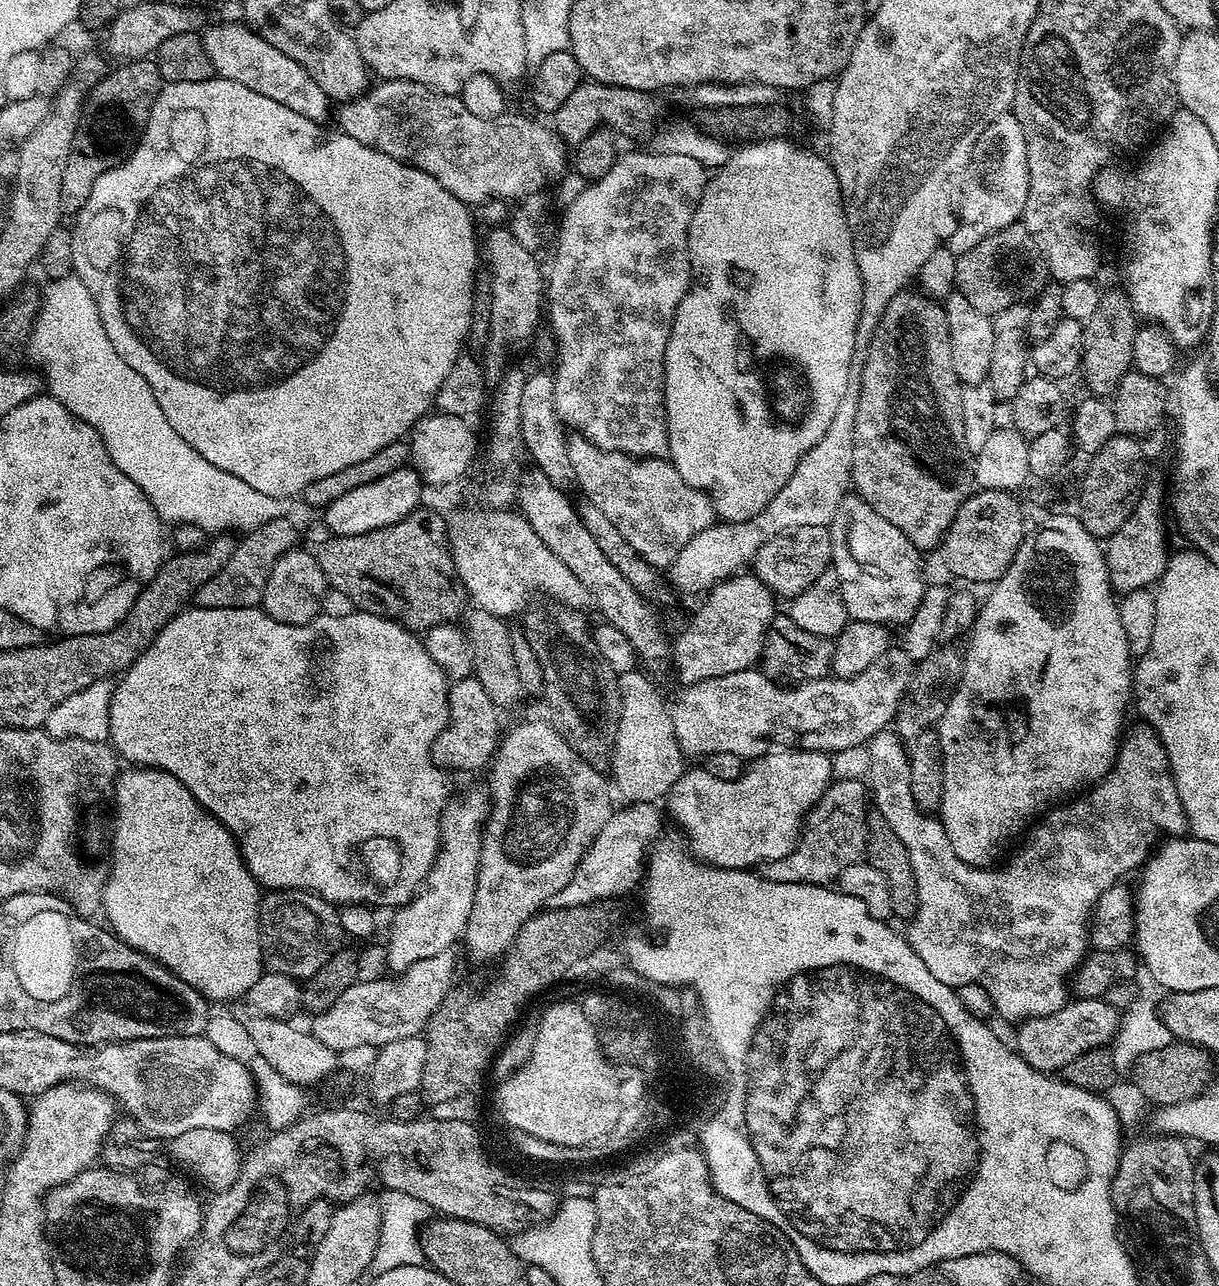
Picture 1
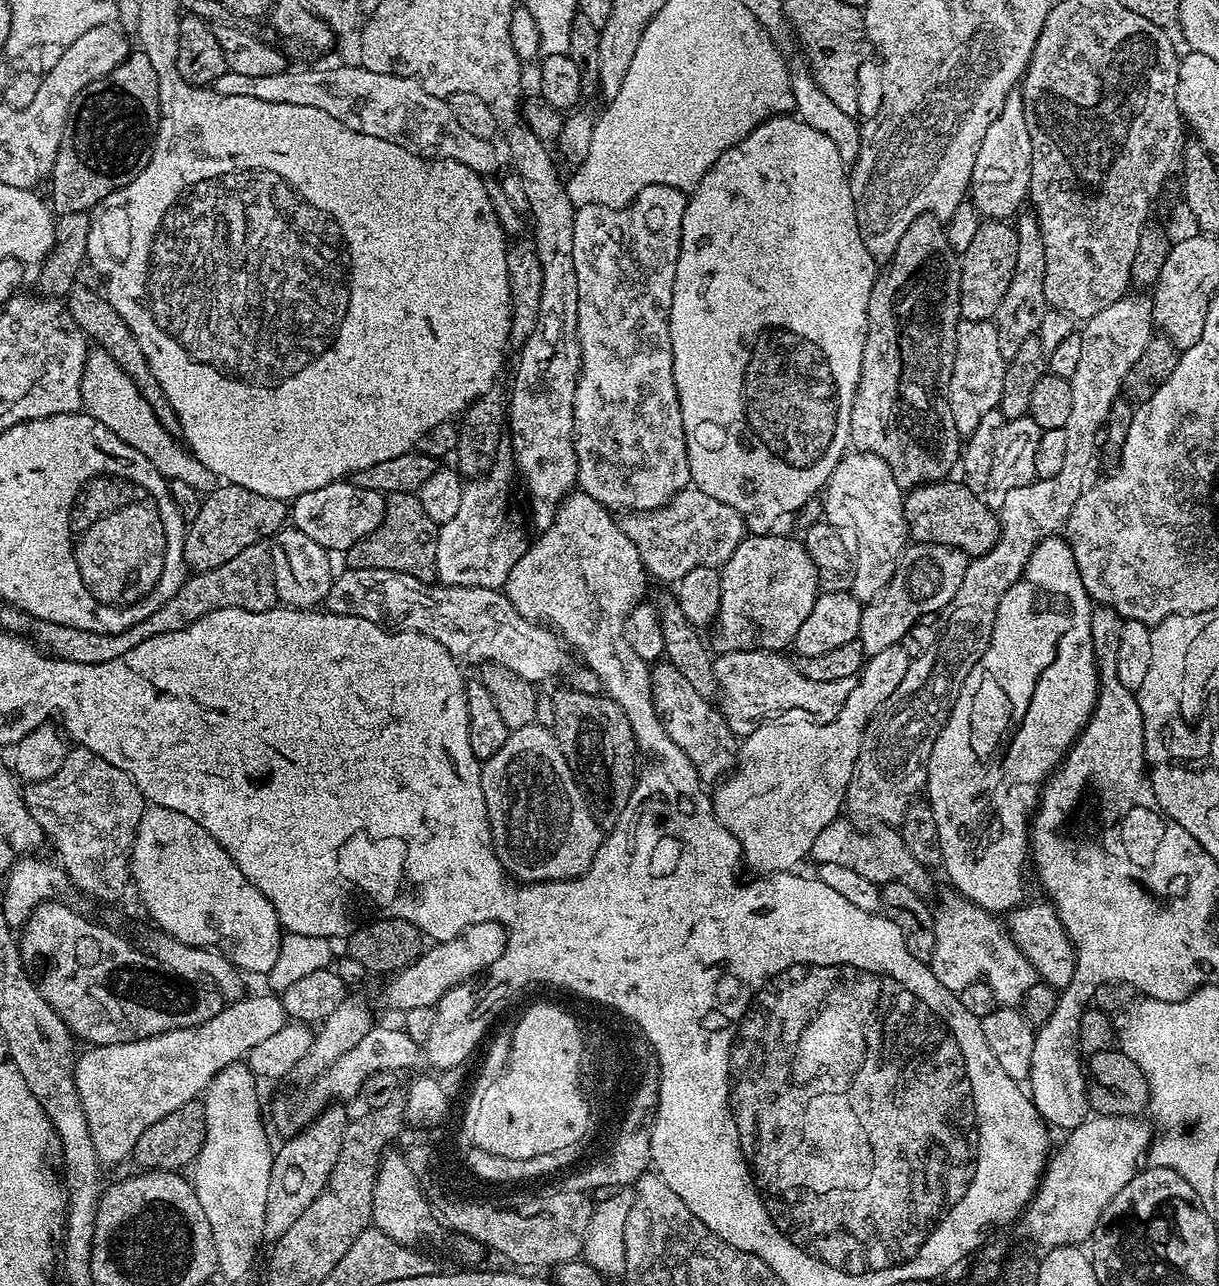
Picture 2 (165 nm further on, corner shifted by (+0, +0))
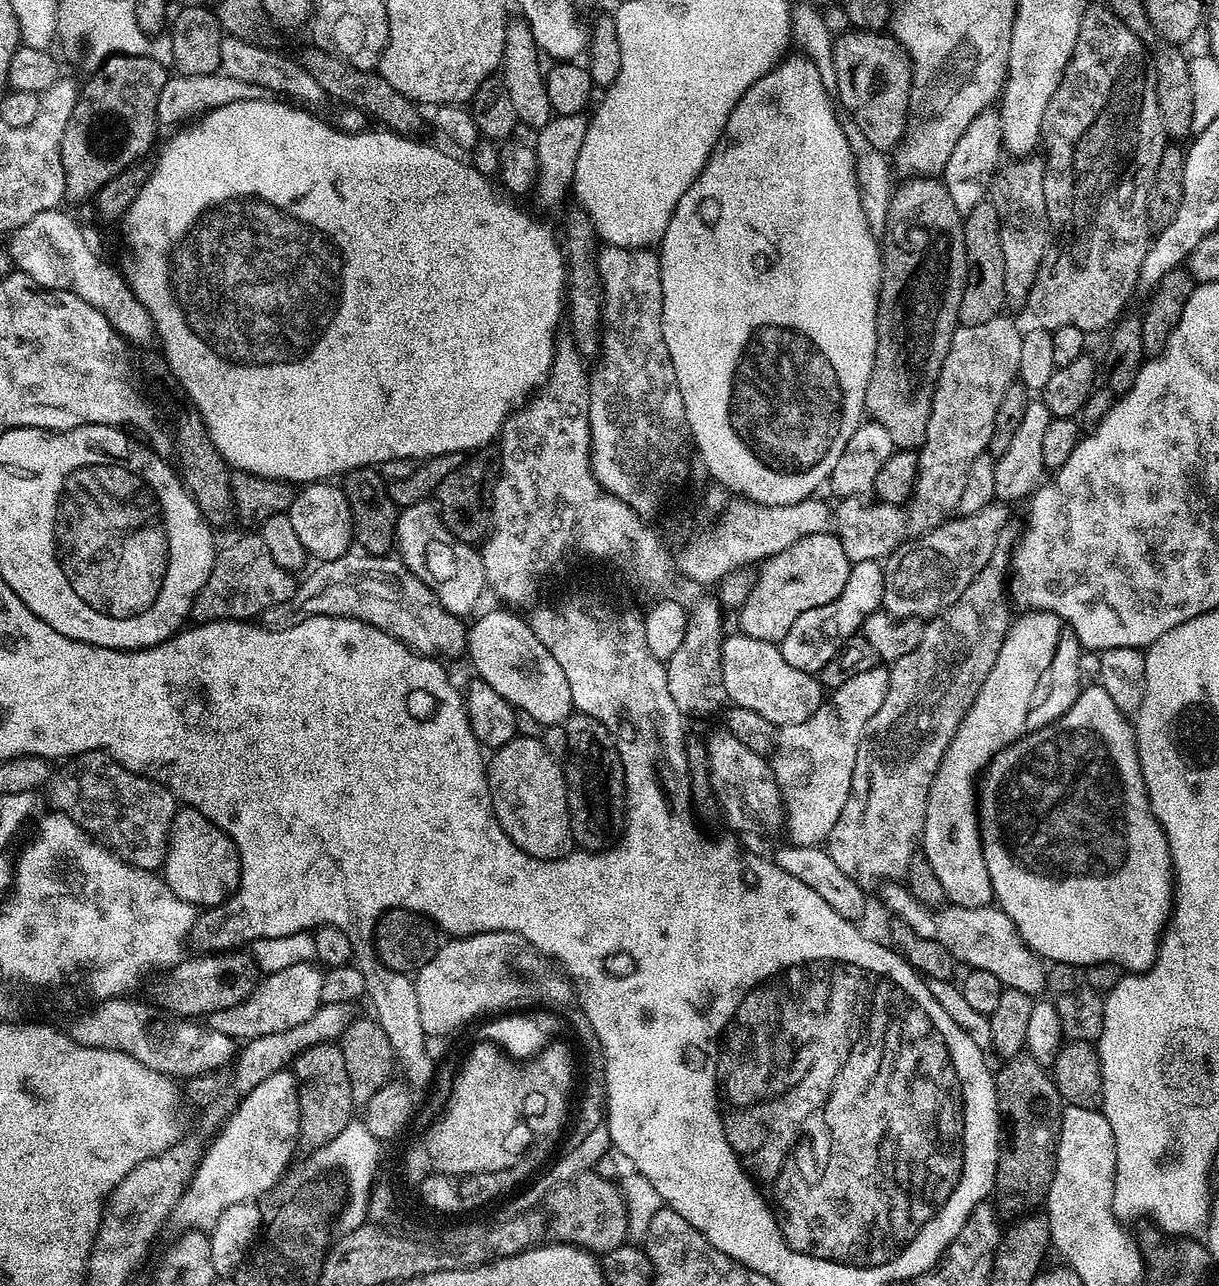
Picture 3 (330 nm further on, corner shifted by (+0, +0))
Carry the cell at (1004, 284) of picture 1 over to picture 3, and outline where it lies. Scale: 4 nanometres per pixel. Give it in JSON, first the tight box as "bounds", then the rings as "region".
{"bounds":[960,199,1006,326],"region":[[[991,199],[978,202],[974,210],[963,217],[964,241],[966,242],[966,262],[968,263],[968,281],[960,303],[960,324],[979,326],[981,322],[990,322],[990,318],[1005,311],[1006,301],[1006,262],[1002,262],[1002,238],[998,210],[994,210]]]}

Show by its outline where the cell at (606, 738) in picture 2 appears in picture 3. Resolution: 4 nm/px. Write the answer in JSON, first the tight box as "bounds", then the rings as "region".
{"bounds":[563,711,626,850],"region":[[[573,711],[563,725],[568,739],[564,780],[568,784],[568,816],[572,820],[572,839],[581,849],[603,850],[621,839],[622,825],[626,820],[624,767],[618,754],[616,737],[606,730],[606,726],[602,726],[602,722],[598,722],[598,718],[587,716],[585,712]]]}

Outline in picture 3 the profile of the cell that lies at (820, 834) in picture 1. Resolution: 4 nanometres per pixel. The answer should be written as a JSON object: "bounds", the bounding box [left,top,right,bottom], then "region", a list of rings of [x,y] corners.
{"bounds":[879,882,1048,998],"region":[[[884,882],[879,885],[880,900],[893,913],[893,917],[906,922],[918,938],[937,940],[951,954],[953,961],[960,960],[969,969],[990,970],[990,974],[1003,982],[1005,988],[1022,990],[1036,998],[1047,989],[1048,968],[1038,953],[1024,941],[1019,929],[998,906],[967,908],[949,903],[943,907],[924,905],[912,894],[904,882]]]}

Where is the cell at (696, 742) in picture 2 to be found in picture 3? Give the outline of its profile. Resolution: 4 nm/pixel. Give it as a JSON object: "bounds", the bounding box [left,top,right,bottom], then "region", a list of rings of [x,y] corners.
{"bounds":[706,730,785,834],"region":[[[727,730],[716,732],[706,740],[708,751],[709,782],[711,784],[711,795],[716,796],[720,808],[724,811],[724,820],[729,824],[731,831],[736,834],[740,832],[776,832],[785,827],[784,799],[780,793],[780,787],[776,776],[772,773],[772,765],[761,753],[750,750],[738,738],[734,738]]]}

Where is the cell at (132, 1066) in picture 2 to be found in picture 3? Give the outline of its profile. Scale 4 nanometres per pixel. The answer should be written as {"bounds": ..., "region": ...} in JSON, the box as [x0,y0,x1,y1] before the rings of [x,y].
{"bounds":[207,962,324,1042],"region":[[[312,962],[267,973],[257,983],[256,989],[242,1002],[238,1002],[238,1006],[218,1010],[207,1017],[207,1027],[226,1034],[237,1042],[247,1042],[266,1034],[290,1030],[290,1026],[302,1026],[302,1022],[306,1022],[306,1018],[313,1016],[320,1008],[323,981],[324,972]]]}

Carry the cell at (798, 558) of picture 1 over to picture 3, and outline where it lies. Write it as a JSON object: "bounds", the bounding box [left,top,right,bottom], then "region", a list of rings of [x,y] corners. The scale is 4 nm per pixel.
{"bounds":[834,314,1023,564],"region":[[[1001,314],[990,318],[990,322],[981,322],[979,326],[960,326],[952,335],[950,350],[946,350],[946,358],[938,374],[930,422],[926,422],[926,438],[916,452],[918,472],[908,501],[904,504],[863,504],[860,496],[845,496],[839,501],[840,505],[835,505],[834,535],[840,539],[846,558],[853,564],[867,560],[883,561],[907,540],[918,538],[957,515],[962,489],[966,486],[966,474],[970,474],[974,458],[988,451],[988,443],[994,430],[994,414],[998,414],[1002,394],[1006,394],[1008,387],[1017,379],[1023,335],[1021,329],[1016,329],[1015,322],[1006,317],[1007,315]]]}

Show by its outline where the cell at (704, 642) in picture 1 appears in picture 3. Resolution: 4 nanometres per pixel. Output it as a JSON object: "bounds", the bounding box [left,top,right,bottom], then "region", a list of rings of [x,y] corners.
{"bounds":[738,531,852,645],"region":[[[831,531],[810,534],[794,542],[794,546],[786,546],[786,550],[768,557],[759,565],[760,573],[754,576],[748,596],[738,609],[739,631],[750,638],[779,645],[780,640],[786,638],[786,630],[790,630],[806,610],[826,606],[826,602],[834,602],[834,598],[842,594],[852,565],[842,550],[840,539]]]}

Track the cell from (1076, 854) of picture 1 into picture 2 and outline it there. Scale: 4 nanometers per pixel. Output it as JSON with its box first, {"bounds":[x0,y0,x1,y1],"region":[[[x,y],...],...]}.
{"bounds":[930,890,1037,1006],"region":[[[947,890],[940,896],[940,905],[934,908],[934,948],[930,967],[934,978],[946,986],[946,990],[959,994],[966,986],[974,982],[983,980],[994,990],[994,998],[1000,1006],[1020,1006],[1024,1003],[1026,990],[1037,983],[1036,971],[1032,968],[1031,962],[1026,959],[1018,950],[1018,946],[1012,940],[1012,935],[1008,933],[1007,927],[1002,923],[999,915],[987,912],[984,908],[979,908],[977,904],[972,904],[964,896],[955,890]]]}

